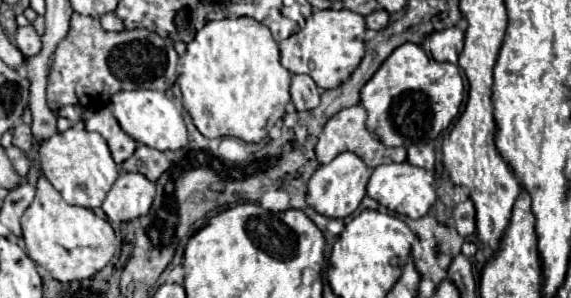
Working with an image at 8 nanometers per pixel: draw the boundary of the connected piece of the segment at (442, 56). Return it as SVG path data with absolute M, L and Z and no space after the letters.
M453 26L453 28L447 28L447 30L431 34L429 44L431 44L429 46L431 56L437 62L457 64L457 58L459 58L461 50L463 50L463 44L465 44L465 34L463 34L463 30Z

